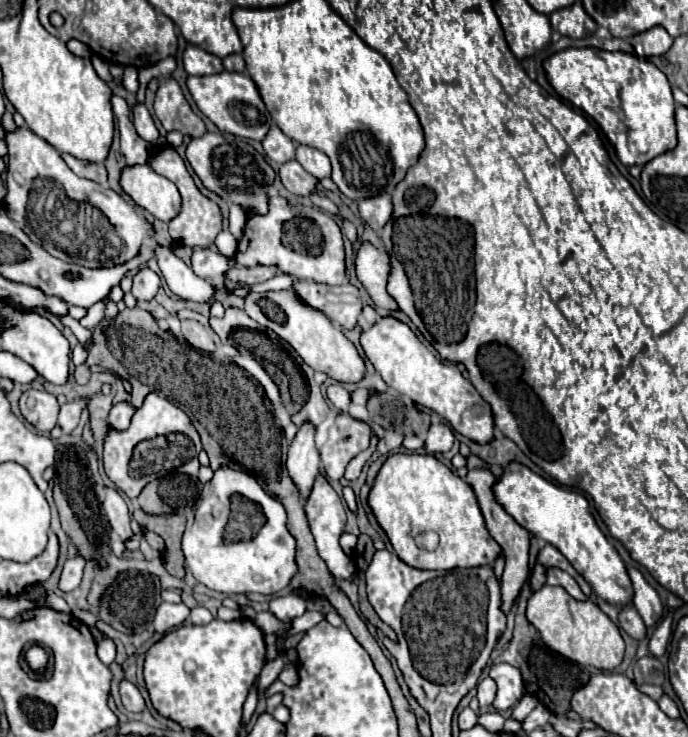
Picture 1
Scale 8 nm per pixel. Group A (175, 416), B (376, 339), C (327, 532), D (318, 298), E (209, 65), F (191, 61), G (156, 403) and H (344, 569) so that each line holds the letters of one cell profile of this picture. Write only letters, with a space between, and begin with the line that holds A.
A G
B
C H
D
E F

